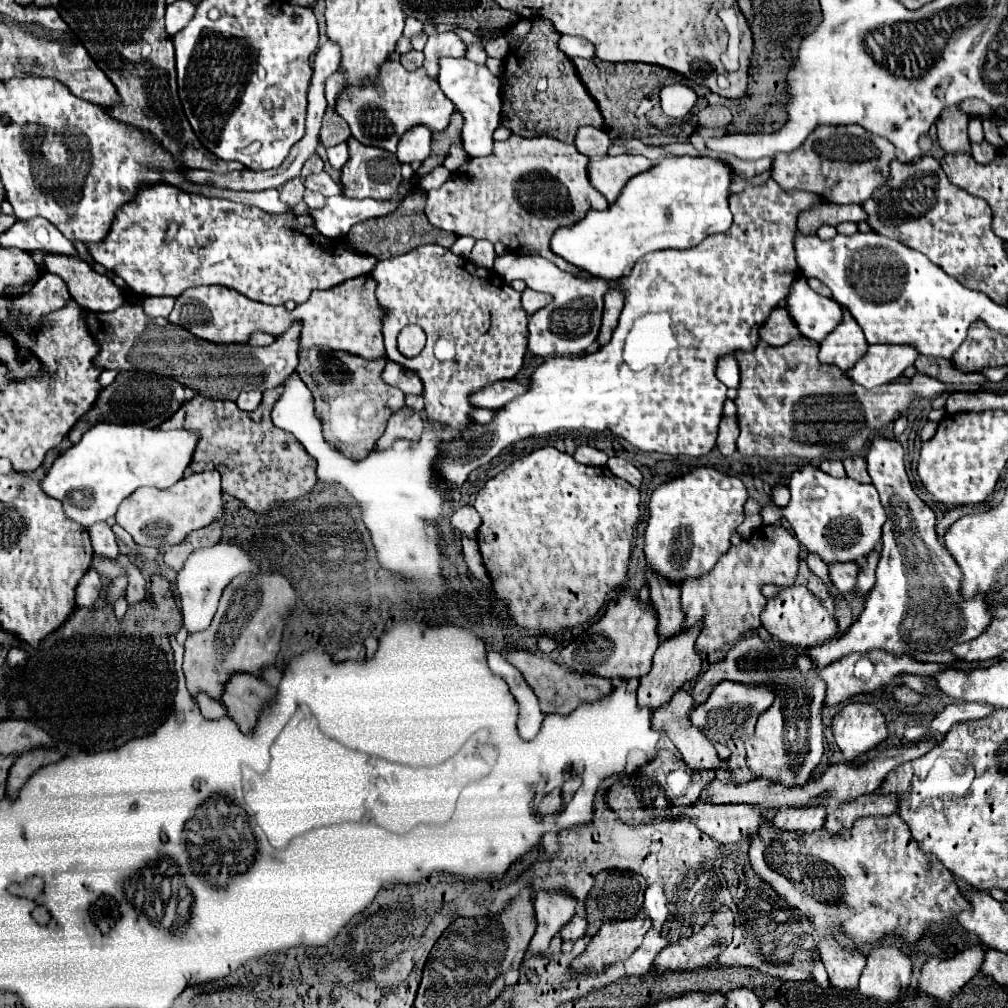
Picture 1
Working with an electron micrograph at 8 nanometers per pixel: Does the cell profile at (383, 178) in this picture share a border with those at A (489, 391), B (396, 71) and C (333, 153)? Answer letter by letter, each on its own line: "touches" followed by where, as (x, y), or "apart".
A: apart
B: touches (372, 145)
C: touches (348, 155)

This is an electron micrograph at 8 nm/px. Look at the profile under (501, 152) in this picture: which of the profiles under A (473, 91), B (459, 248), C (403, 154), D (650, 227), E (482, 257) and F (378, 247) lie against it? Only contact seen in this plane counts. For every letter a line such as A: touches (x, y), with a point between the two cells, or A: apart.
A: touches (484, 155)
B: touches (468, 236)
C: apart
D: touches (564, 226)
E: touches (485, 239)
F: touches (431, 223)

